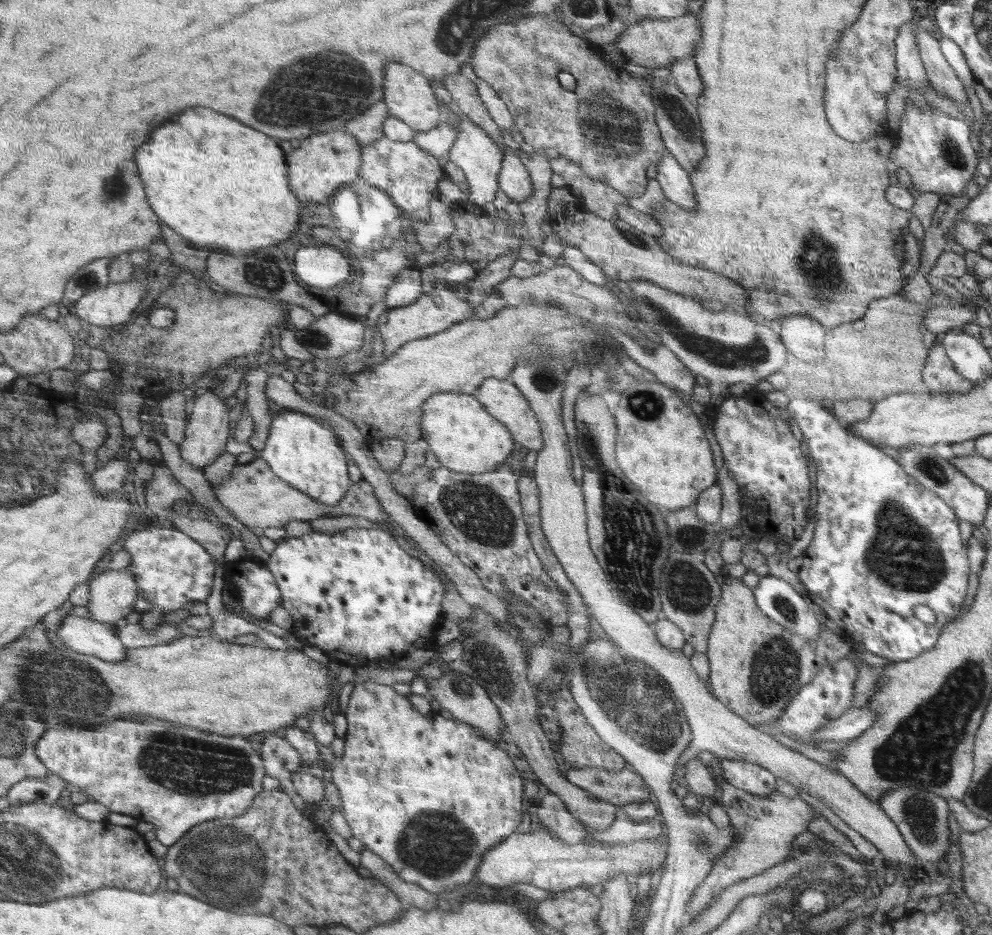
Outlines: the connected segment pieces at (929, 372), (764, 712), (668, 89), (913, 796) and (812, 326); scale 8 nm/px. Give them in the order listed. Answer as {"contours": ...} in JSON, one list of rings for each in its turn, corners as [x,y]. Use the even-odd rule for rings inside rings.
{"contours":[[[[940,342],[930,348],[921,376],[926,384],[925,390],[939,393],[964,394],[974,385],[956,370]]],[[[731,578],[722,586],[722,598],[716,606],[716,620],[709,632],[705,655],[709,658],[708,684],[711,686],[711,693],[736,714],[744,716],[752,726],[758,727],[759,724],[775,724],[788,703],[823,669],[824,665],[849,656],[854,647],[840,634],[835,632],[832,634],[832,631],[826,628],[821,629],[817,640],[800,636],[794,630],[788,631],[787,627],[772,622],[767,617],[757,600],[754,600],[754,594],[755,592],[746,588],[738,578]]],[[[653,83],[651,90],[652,104],[654,104],[654,119],[660,129],[660,134],[665,144],[666,153],[670,153],[688,174],[698,169],[700,162],[706,158],[706,141],[699,118],[699,110],[693,99],[670,83]]],[[[896,788],[889,790],[878,800],[879,807],[898,827],[909,849],[923,862],[938,864],[950,846],[948,830],[948,803],[945,798],[918,788]]],[[[790,316],[790,318],[781,319],[781,332],[778,334],[781,341],[786,344],[788,352],[794,354],[798,360],[804,362],[818,362],[824,358],[824,336],[826,330],[812,318],[808,316]]]]}

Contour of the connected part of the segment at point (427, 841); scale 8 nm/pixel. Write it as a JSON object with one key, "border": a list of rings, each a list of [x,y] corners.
{"border":[[[360,681],[356,683],[345,712],[347,720],[347,732],[343,738],[345,740],[344,754],[341,759],[335,758],[332,763],[332,782],[337,786],[340,793],[340,811],[347,820],[348,826],[354,838],[385,860],[392,870],[407,883],[414,883],[424,890],[437,895],[452,888],[462,888],[462,884],[470,884],[474,874],[478,872],[480,863],[483,861],[484,853],[495,846],[498,846],[506,837],[510,837],[512,832],[518,828],[522,820],[522,790],[520,790],[520,776],[518,770],[514,768],[512,760],[506,756],[504,750],[496,748],[496,743],[478,737],[472,726],[456,719],[446,720],[438,712],[420,714],[410,699],[396,693],[392,685],[376,683],[370,681]]]}

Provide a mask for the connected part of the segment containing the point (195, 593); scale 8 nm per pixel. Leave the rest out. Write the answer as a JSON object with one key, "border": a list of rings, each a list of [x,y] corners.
{"border":[[[152,523],[127,536],[124,547],[131,553],[132,562],[128,566],[135,571],[140,589],[146,600],[154,602],[153,607],[143,613],[141,625],[147,630],[157,630],[166,624],[163,616],[184,610],[188,602],[206,602],[214,594],[218,564],[214,554],[203,543],[190,538],[178,528],[156,528]]]}

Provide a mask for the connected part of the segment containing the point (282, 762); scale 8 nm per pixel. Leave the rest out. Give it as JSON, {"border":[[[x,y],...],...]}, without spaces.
{"border":[[[280,733],[267,735],[262,742],[261,754],[267,767],[268,776],[279,780],[283,791],[292,794],[292,801],[304,814],[308,814],[308,819],[314,821],[314,815],[307,807],[305,800],[296,792],[291,781],[292,775],[298,770],[304,769],[301,762],[300,753],[282,736]]]}

